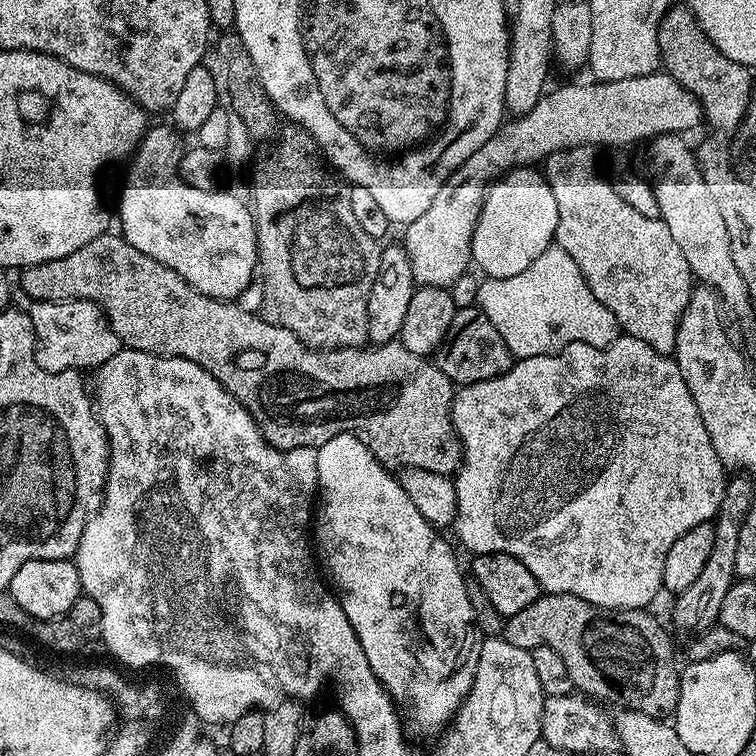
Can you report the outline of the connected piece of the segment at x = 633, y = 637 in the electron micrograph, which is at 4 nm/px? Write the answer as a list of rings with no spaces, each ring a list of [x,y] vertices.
[[[550,592],[530,602],[526,610],[518,610],[518,614],[507,617],[503,621],[502,639],[510,642],[510,646],[529,650],[550,646],[550,650],[562,654],[562,662],[566,662],[566,670],[570,670],[573,689],[585,697],[604,702],[602,700],[616,696],[617,709],[668,718],[678,706],[680,672],[672,665],[672,644],[668,641],[667,630],[650,613],[638,608],[599,608],[574,594]]]

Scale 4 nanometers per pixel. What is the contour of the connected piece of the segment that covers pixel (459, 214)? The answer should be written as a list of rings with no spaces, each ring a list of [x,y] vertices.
[[[663,70],[634,78],[591,83],[552,88],[528,113],[501,124],[495,136],[482,142],[482,146],[478,146],[478,150],[446,178],[430,210],[414,218],[414,222],[403,229],[402,246],[410,258],[417,285],[451,289],[452,283],[470,268],[474,226],[484,205],[488,185],[495,184],[513,168],[536,166],[558,150],[587,144],[624,148],[627,144],[636,144],[639,140],[648,142],[665,134],[688,134],[704,120],[704,111],[696,96]]]

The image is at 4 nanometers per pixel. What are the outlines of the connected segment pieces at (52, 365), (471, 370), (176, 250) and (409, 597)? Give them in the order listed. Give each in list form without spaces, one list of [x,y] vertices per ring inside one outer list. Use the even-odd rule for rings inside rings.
[[[37,300],[27,309],[28,316],[34,326],[34,338],[36,339],[36,361],[42,370],[61,372],[62,370],[74,370],[80,372],[89,368],[95,370],[101,368],[114,354],[121,350],[121,342],[118,334],[110,326],[105,318],[103,310],[89,300]]]
[[[460,306],[457,307],[454,318],[450,322],[450,330],[446,330],[446,338],[442,338],[439,348],[434,353],[434,362],[440,367],[442,374],[446,374],[446,378],[452,380],[453,385],[463,386],[506,374],[512,369],[514,357],[512,351],[506,346],[506,342],[502,342],[502,334],[498,334],[498,330],[494,330],[494,326],[490,326],[490,318],[486,318],[486,314],[481,308]]]
[[[167,123],[149,127],[144,137],[140,139],[140,144],[136,151],[130,157],[132,165],[128,168],[128,177],[124,180],[124,189],[120,192],[120,228],[124,240],[130,246],[134,246],[134,250],[142,250],[142,254],[146,254],[150,258],[154,258],[158,262],[162,262],[166,266],[173,268],[182,278],[186,278],[186,282],[190,282],[190,286],[194,290],[198,290],[202,294],[206,294],[210,298],[218,298],[229,302],[235,301],[241,294],[242,290],[246,290],[249,284],[253,283],[254,277],[258,272],[258,257],[260,247],[256,241],[256,218],[252,215],[251,207],[247,203],[240,204],[240,200],[232,192],[220,192],[221,190],[213,190],[210,188],[199,188],[188,183],[178,171],[178,162],[183,161],[186,156],[186,144],[183,144],[181,133],[175,127],[169,126]]]
[[[350,432],[338,434],[316,449],[316,457],[315,555],[326,576],[328,571],[331,587],[339,593],[342,610],[350,618],[354,634],[358,634],[370,670],[388,691],[407,731],[416,736],[439,737],[468,697],[482,643],[475,623],[477,609],[468,597],[460,564],[451,546],[440,537],[443,535],[418,514],[418,506],[410,502],[399,479],[377,462],[359,436]]]

